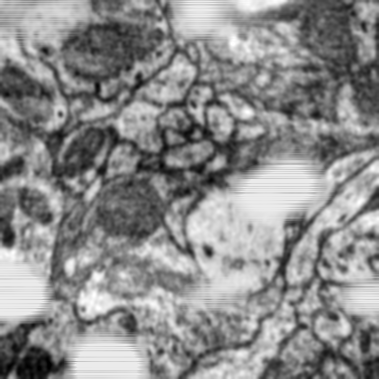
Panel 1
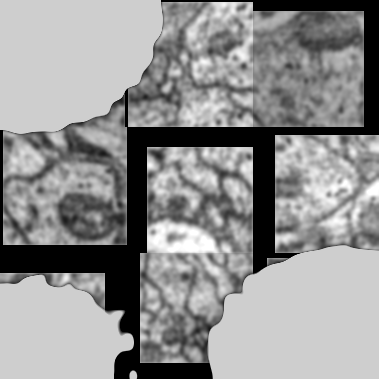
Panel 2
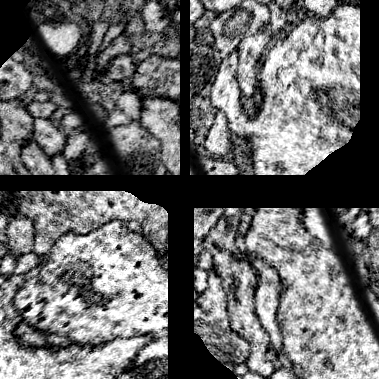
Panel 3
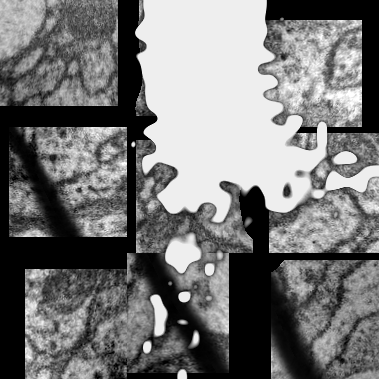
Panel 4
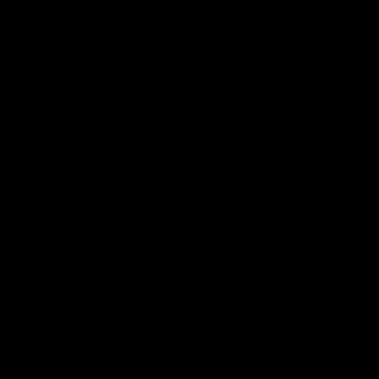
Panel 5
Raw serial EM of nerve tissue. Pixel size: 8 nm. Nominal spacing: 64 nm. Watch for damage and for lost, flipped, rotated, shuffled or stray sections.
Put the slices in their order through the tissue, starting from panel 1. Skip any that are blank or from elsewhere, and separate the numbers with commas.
1, 4, 2, 3

